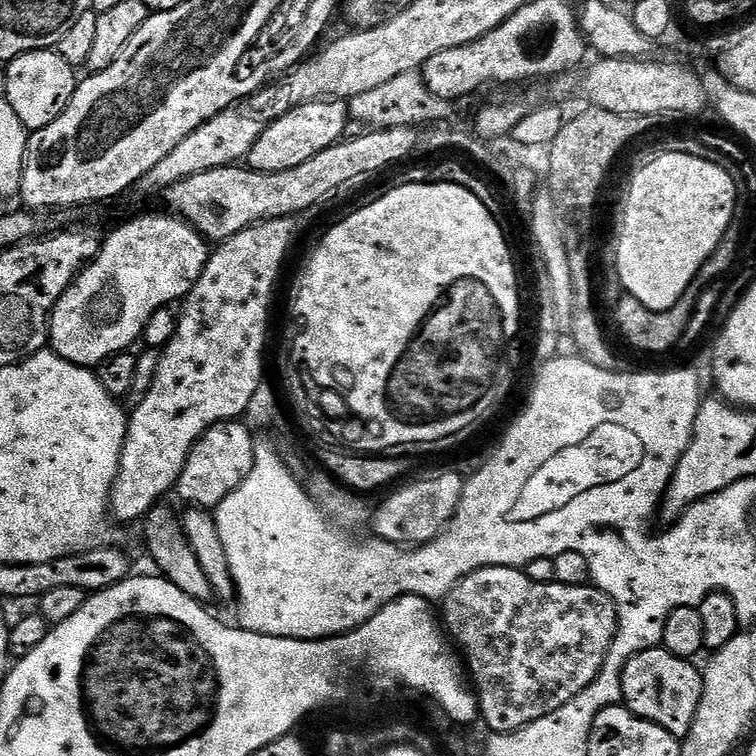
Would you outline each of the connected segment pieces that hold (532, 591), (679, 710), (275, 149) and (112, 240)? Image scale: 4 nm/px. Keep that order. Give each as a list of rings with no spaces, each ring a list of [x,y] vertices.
[[[520,568],[478,569],[457,582],[448,596],[443,599],[442,607],[444,607],[444,612],[442,608],[443,627],[446,629],[447,635],[454,641],[455,647],[462,653],[467,675],[474,685],[476,699],[480,701],[480,716],[492,727],[491,731],[496,734],[517,732],[518,729],[526,727],[530,722],[538,722],[538,718],[546,718],[546,714],[554,714],[554,710],[562,710],[562,706],[566,706],[566,702],[570,702],[570,698],[582,694],[582,690],[586,690],[586,686],[590,686],[590,682],[594,682],[594,678],[598,678],[598,674],[602,670],[602,662],[606,662],[606,654],[614,642],[616,632],[620,629],[616,604],[601,588],[588,584],[562,586],[555,582],[551,584],[534,582],[534,578],[530,578],[527,571]]]
[[[664,647],[651,648],[634,658],[626,666],[622,674],[622,694],[624,695],[622,704],[643,720],[654,722],[662,726],[670,734],[677,738],[683,738],[688,735],[694,722],[694,714],[698,714],[698,702],[704,693],[704,677],[699,667],[695,668],[692,660],[683,660],[674,654],[670,654]]]
[[[321,98],[298,104],[289,112],[277,115],[277,120],[272,125],[269,123],[258,142],[254,142],[246,157],[247,167],[255,172],[277,172],[302,166],[302,162],[314,158],[314,154],[322,154],[322,150],[339,144],[344,139],[344,131],[350,119],[348,107],[345,101]]]
[[[175,214],[163,215],[140,216],[103,237],[95,260],[73,280],[52,311],[48,339],[51,351],[56,355],[71,364],[95,369],[106,358],[129,351],[133,347],[132,343],[143,337],[146,322],[150,322],[158,310],[175,305],[187,297],[188,291],[196,285],[208,264],[210,244],[188,221]]]

